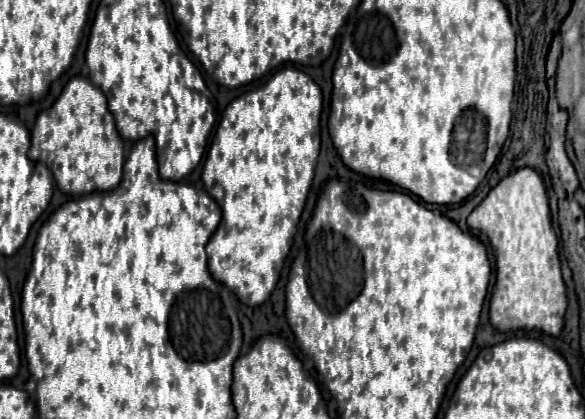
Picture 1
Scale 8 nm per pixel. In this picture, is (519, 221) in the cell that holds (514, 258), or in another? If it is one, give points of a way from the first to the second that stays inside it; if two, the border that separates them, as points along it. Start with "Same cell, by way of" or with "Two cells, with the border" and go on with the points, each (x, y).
Same cell, by way of (514, 256)

